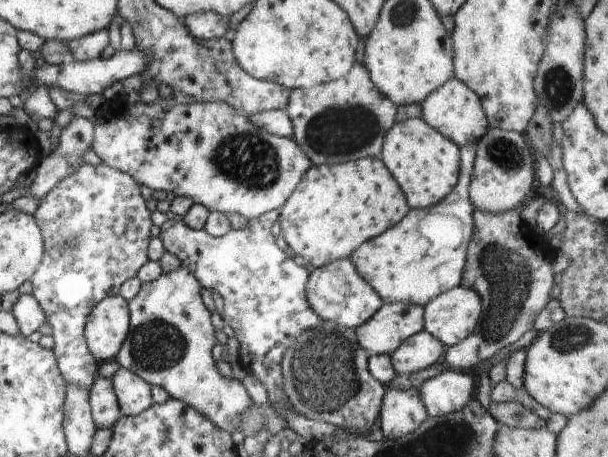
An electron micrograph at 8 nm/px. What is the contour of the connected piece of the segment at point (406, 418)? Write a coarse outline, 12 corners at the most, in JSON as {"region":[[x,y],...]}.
{"region":[[387,388],[384,440],[410,435],[427,416],[418,390]]}

